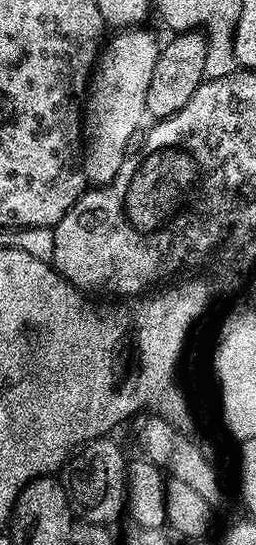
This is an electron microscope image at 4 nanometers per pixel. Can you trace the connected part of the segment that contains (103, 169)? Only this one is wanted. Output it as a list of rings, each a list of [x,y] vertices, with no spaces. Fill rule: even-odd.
[[[136,25],[130,29],[119,29],[115,35],[102,44],[97,56],[97,62],[91,72],[89,80],[89,94],[85,99],[83,112],[83,177],[91,185],[109,185],[113,177],[117,177],[117,169],[121,169],[126,153],[126,141],[132,134],[144,126],[143,119],[147,115],[145,93],[149,89],[149,77],[153,77],[153,65],[157,65],[160,40],[155,40],[155,35],[143,25]]]

